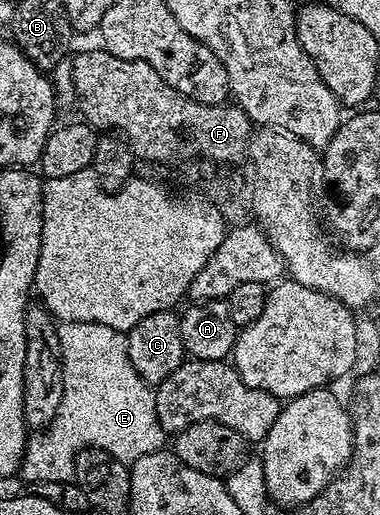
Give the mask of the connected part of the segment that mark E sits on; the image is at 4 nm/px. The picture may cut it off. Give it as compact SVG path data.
M63 322L56 329L56 337L60 343L60 361L62 362L62 402L58 406L58 414L54 414L52 423L47 428L37 431L24 446L24 459L20 461L19 475L24 475L28 484L44 484L49 480L52 484L60 484L63 480L71 481L76 475L76 453L81 448L101 448L106 450L114 458L125 462L137 460L151 452L159 452L165 447L166 434L162 430L156 418L156 394L155 391L140 377L138 370L134 370L134 362L130 362L128 353L128 337L123 332L114 330L110 326L102 326L98 322Z

